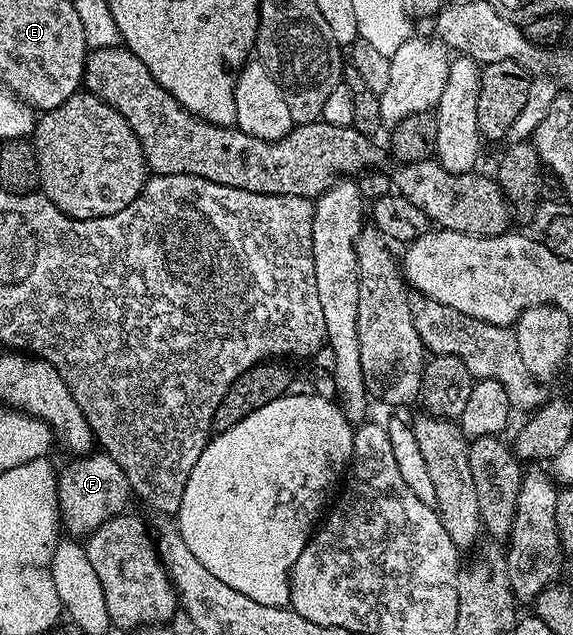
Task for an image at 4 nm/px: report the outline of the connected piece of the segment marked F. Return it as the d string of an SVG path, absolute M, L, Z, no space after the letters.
M90 453L70 458L65 468L60 468L57 476L57 509L59 523L70 536L88 537L108 519L122 514L131 500L127 473L111 461L104 453Z

